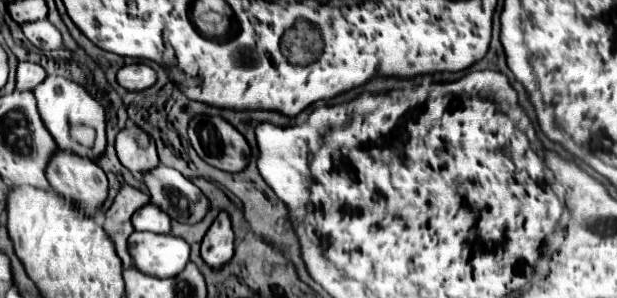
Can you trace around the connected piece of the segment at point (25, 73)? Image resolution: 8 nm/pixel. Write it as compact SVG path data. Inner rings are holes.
M19 62L17 66L17 90L33 90L45 78L45 70L35 62Z

